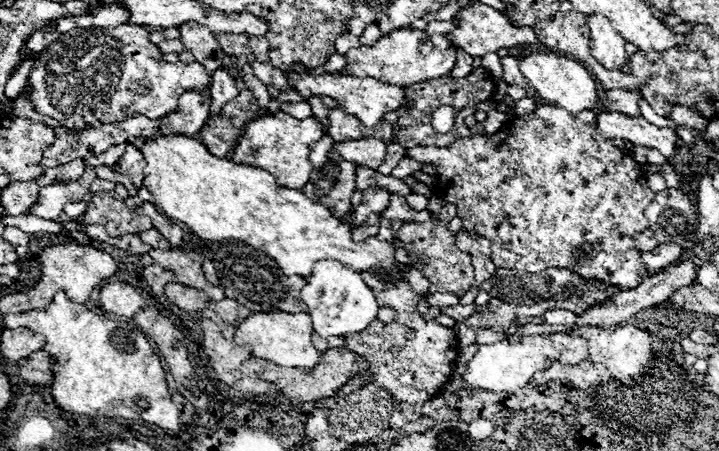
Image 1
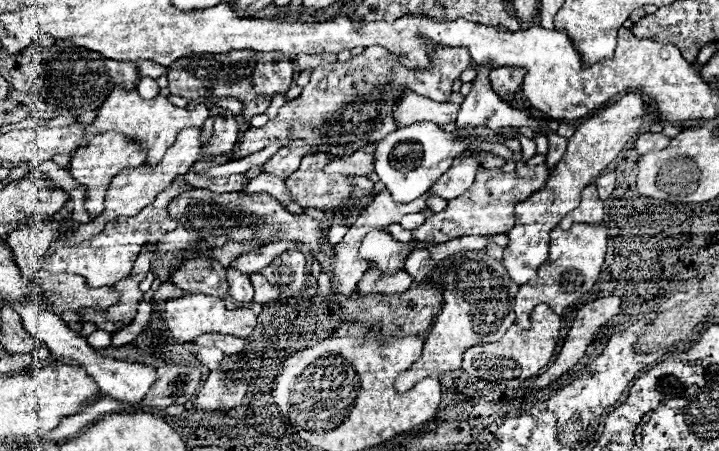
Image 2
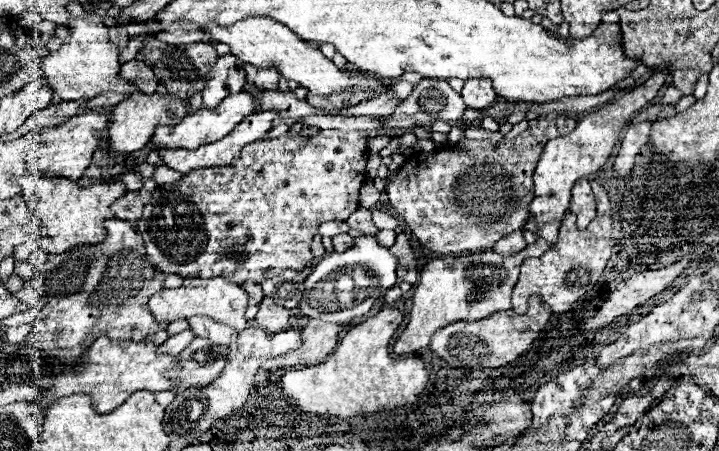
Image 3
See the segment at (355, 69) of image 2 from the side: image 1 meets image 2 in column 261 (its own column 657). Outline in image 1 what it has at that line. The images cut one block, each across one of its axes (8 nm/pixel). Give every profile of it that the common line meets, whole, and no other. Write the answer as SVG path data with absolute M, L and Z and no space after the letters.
M600 112L596 118L596 130L602 138L632 142L634 146L656 148L662 156L670 158L676 148L676 134L670 128L658 128L642 116L628 116L620 112Z

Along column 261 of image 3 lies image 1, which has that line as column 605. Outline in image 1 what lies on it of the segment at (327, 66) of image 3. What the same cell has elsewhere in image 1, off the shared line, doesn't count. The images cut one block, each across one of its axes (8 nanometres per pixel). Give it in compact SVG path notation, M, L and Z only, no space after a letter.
M588 14L586 26L590 28L592 56L604 68L620 70L628 62L628 56L624 52L624 44L626 44L624 38L612 28L610 20L604 18L602 14Z

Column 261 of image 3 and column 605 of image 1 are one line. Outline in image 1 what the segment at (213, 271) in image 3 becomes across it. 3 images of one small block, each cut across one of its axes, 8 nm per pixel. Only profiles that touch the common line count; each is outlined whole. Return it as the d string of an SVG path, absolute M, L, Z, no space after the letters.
M538 104L534 112L510 118L508 124L494 134L494 140L488 140L486 134L472 134L446 148L414 146L408 150L408 156L436 170L434 194L456 206L456 216L462 218L462 228L468 234L500 244L494 246L496 250L490 254L496 268L536 274L546 268L566 268L580 278L598 278L622 290L642 284L648 266L644 266L640 250L634 246L634 234L648 228L644 208L652 202L654 192L648 188L638 162L610 140L598 136L594 126L570 116L564 108Z

